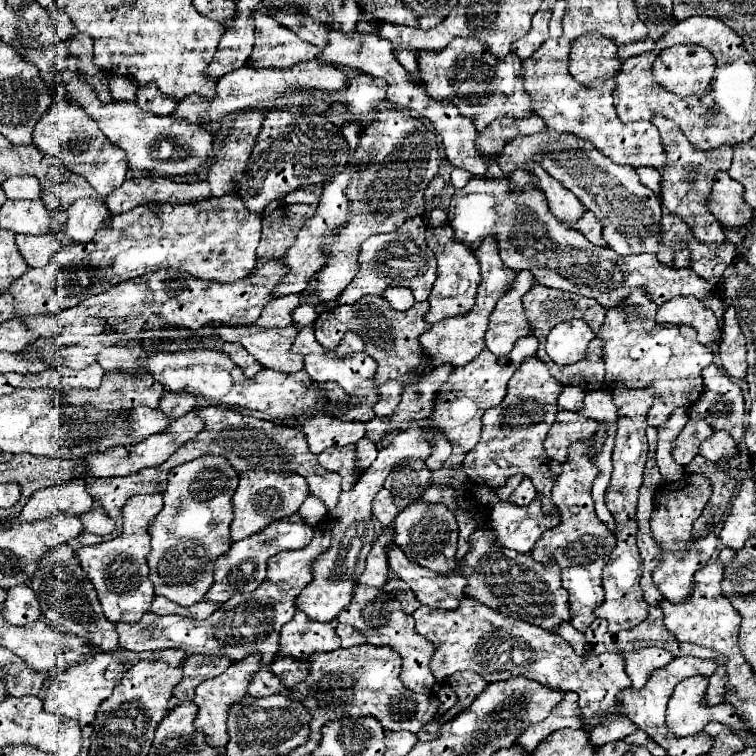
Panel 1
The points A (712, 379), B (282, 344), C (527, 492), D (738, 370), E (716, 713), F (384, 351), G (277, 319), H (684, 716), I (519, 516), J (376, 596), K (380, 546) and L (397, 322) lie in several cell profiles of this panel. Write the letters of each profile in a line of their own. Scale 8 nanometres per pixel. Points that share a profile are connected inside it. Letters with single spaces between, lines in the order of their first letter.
A
B
C
D
E H
F L
G
I
J
K

